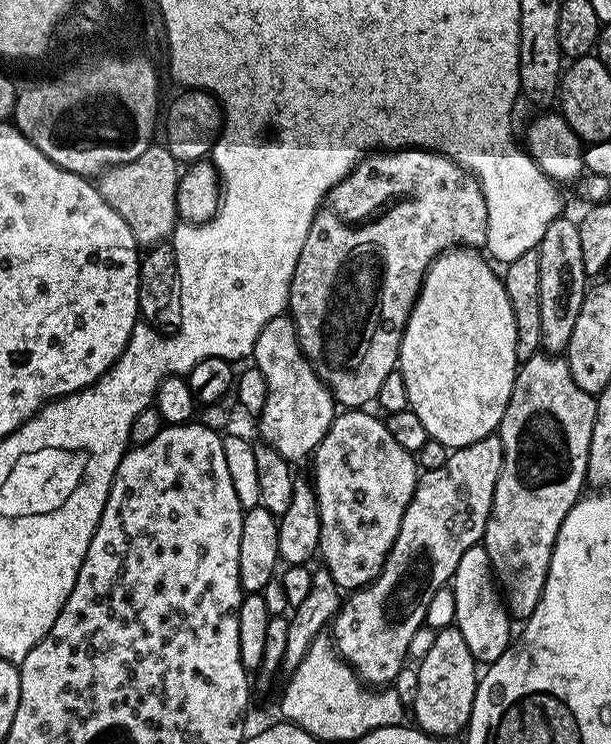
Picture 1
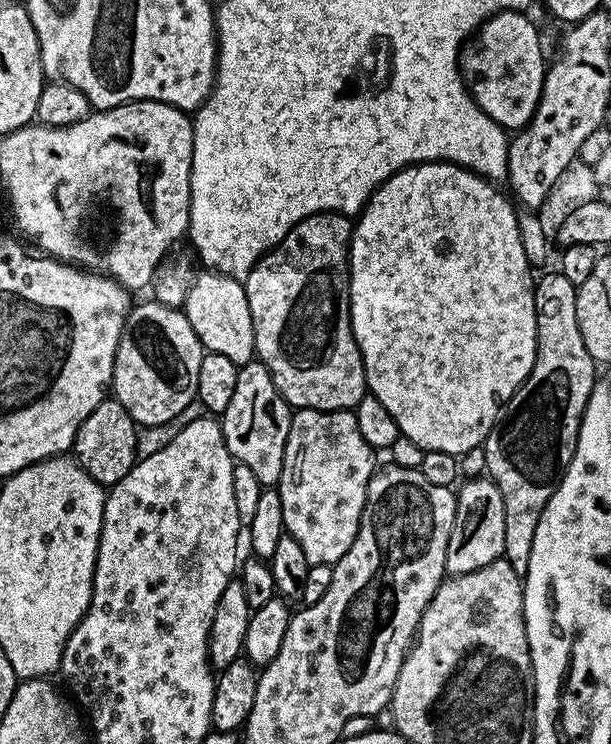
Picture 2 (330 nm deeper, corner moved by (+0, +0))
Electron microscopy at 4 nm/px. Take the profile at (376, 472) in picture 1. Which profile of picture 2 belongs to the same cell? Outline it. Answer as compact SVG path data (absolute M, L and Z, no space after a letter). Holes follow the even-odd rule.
M298 408L293 411L278 491L282 498L284 531L294 538L294 542L298 542L298 546L302 546L302 554L306 554L306 562L310 566L337 564L342 554L350 550L358 534L362 510L366 506L368 483L374 471L372 456L374 450L358 430L355 411L323 412L309 408Z

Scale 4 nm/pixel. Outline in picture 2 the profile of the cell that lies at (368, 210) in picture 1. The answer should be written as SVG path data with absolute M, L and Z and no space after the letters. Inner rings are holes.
M319 212L313 216L307 216L302 222L298 222L288 231L286 238L278 242L275 248L270 249L260 261L252 267L250 274L242 281L245 294L248 296L250 317L253 318L253 345L255 355L259 363L265 364L274 378L274 386L282 394L282 398L288 407L295 410L309 408L310 410L322 410L323 412L346 412L355 410L358 402L368 392L368 383L364 373L362 354L358 350L358 342L352 333L352 319L350 318L350 302L348 301L348 257L350 255L349 240L354 227L353 221L342 212Z

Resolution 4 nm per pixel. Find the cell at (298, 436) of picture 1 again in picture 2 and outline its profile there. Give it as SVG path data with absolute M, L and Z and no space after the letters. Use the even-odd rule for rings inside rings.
M253 362L239 365L234 398L230 398L230 406L226 406L222 413L224 441L233 461L246 465L262 486L276 486L280 483L292 413L293 409L288 407L274 386L274 378L265 364Z

